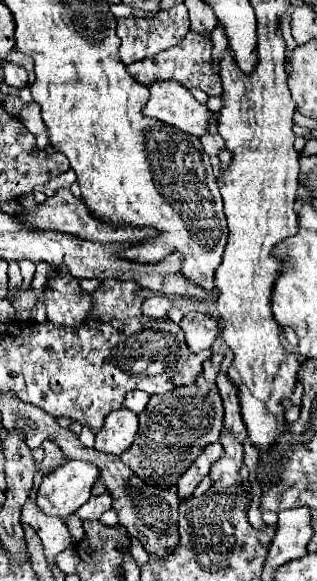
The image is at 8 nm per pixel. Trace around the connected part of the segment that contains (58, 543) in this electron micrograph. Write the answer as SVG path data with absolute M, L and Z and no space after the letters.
M30 499L22 505L22 523L30 525L44 545L44 555L48 563L56 565L56 555L62 553L68 545L72 545L72 537L68 533L68 523L64 517L46 517L38 511L36 503Z

